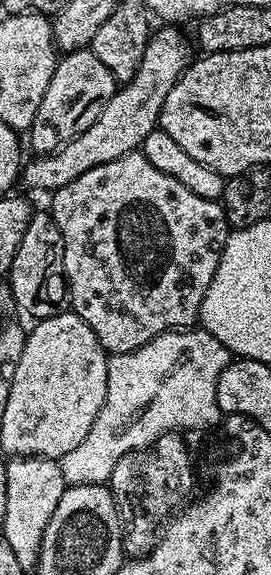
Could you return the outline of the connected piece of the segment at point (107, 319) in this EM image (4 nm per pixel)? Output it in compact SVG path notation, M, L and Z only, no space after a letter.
M139 150L85 170L81 178L56 188L50 200L49 211L63 239L71 308L97 334L108 354L135 351L162 332L190 329L198 321L205 290L209 290L209 282L217 274L229 235L227 215L220 201L197 198L177 178L161 174Z

